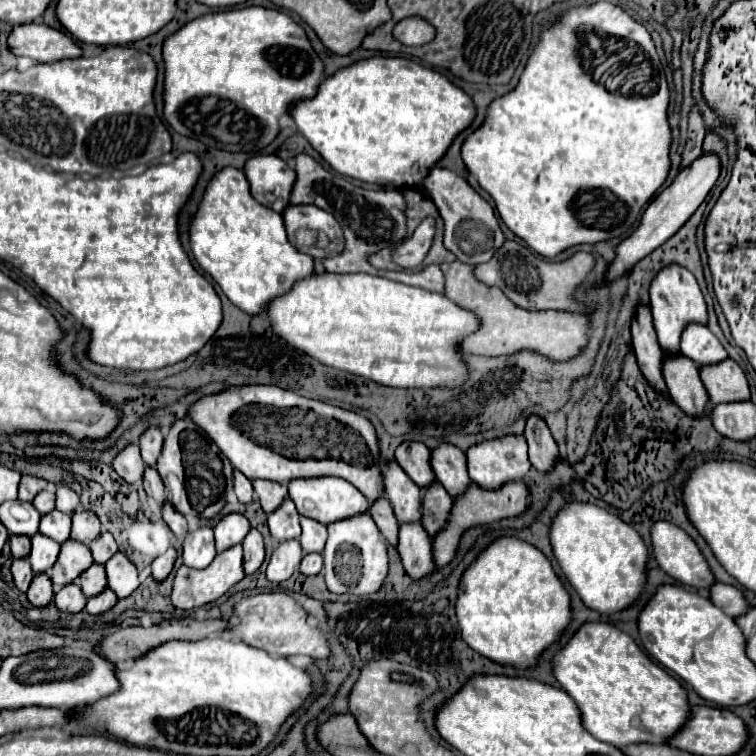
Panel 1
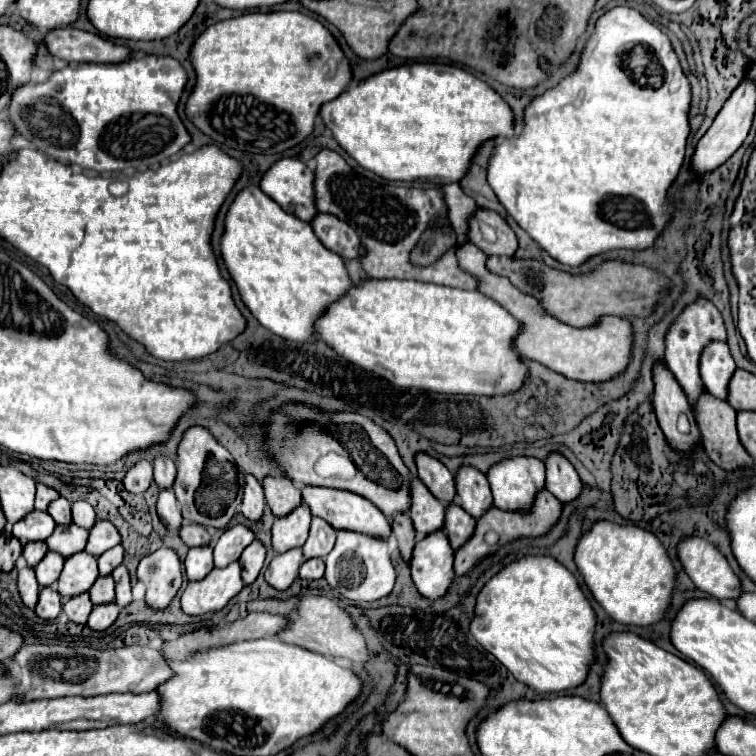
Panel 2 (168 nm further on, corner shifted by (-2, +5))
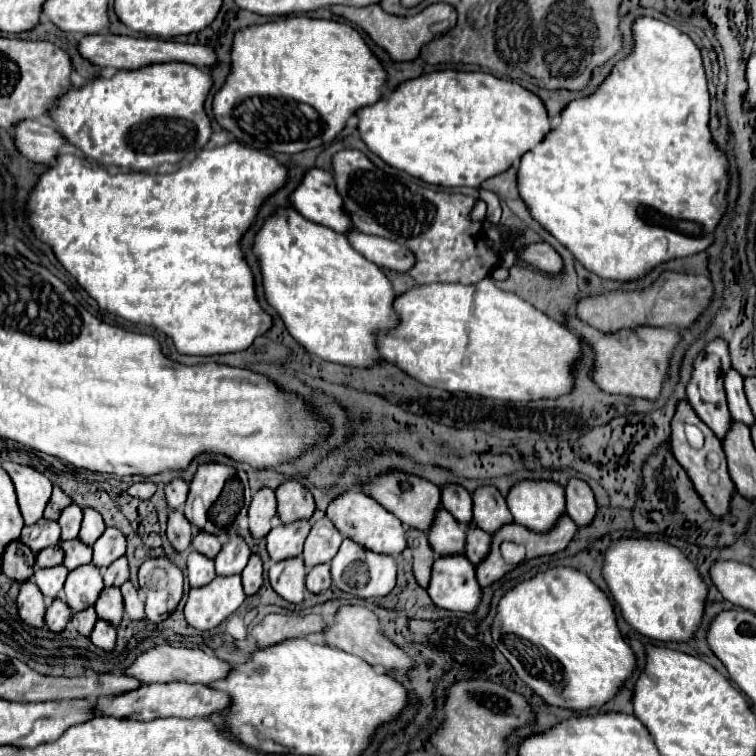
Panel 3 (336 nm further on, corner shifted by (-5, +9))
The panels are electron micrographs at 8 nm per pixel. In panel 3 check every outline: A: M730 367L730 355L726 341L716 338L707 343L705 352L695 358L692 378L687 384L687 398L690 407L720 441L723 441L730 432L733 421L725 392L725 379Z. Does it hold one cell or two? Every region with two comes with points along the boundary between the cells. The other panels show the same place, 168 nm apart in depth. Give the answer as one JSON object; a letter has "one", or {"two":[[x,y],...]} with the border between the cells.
{"A":"one"}

